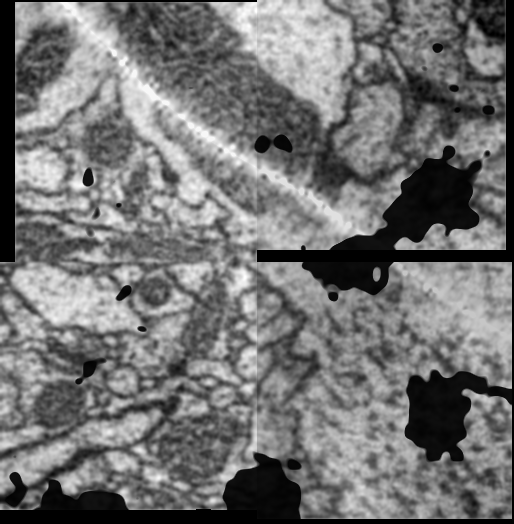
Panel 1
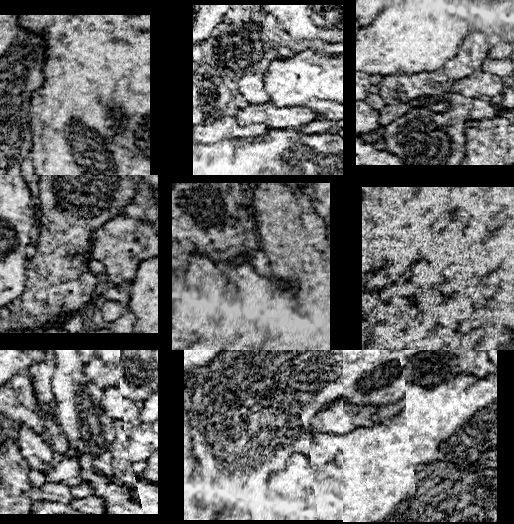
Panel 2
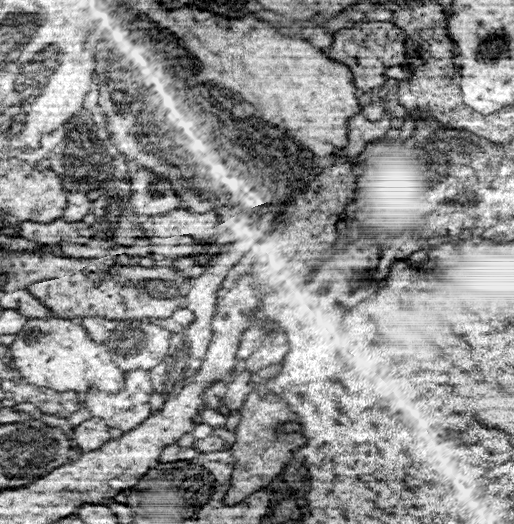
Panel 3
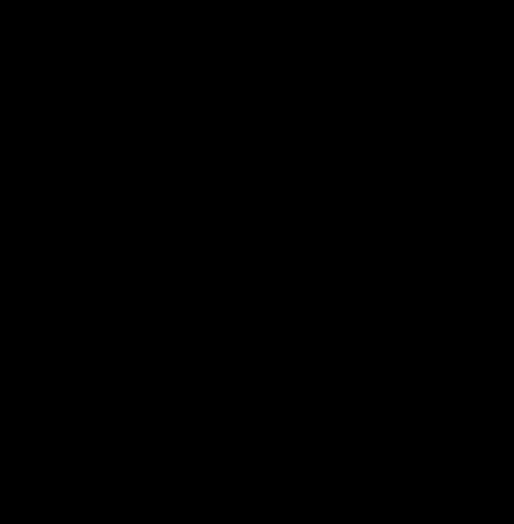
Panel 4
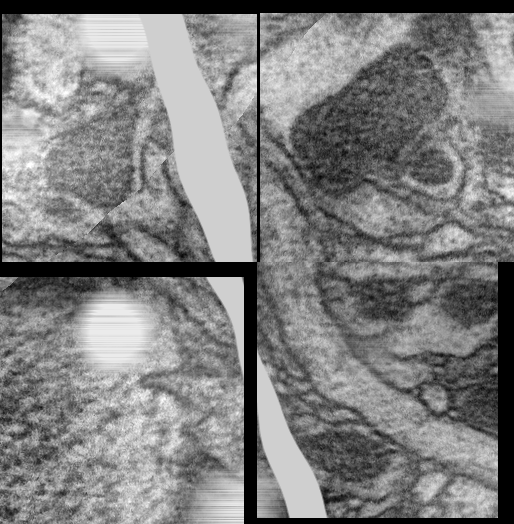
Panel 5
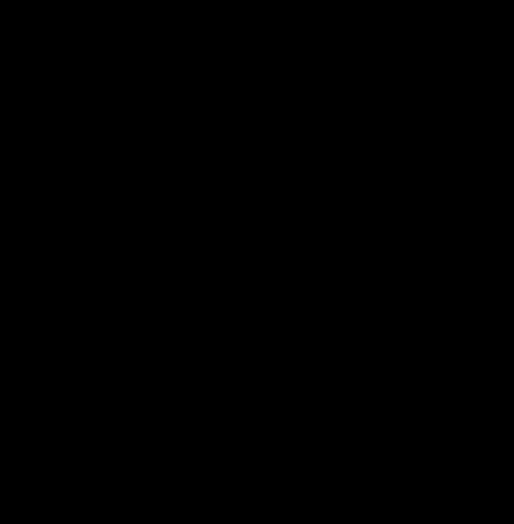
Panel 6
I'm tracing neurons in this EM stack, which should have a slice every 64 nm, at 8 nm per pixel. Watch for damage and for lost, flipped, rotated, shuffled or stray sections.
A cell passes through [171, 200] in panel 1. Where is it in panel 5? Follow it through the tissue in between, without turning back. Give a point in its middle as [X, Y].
[375, 213]

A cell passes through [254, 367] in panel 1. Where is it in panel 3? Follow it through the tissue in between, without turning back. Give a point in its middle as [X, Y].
[236, 393]

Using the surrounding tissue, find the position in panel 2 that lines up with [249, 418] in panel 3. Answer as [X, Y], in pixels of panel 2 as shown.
[10, 463]

